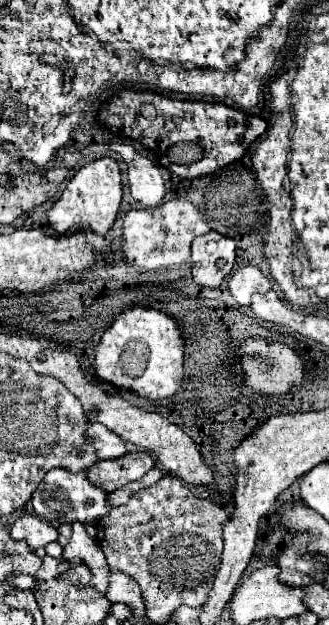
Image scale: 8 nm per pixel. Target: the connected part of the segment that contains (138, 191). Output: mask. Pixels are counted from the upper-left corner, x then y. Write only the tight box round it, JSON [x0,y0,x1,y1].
[121,144,165,208]

